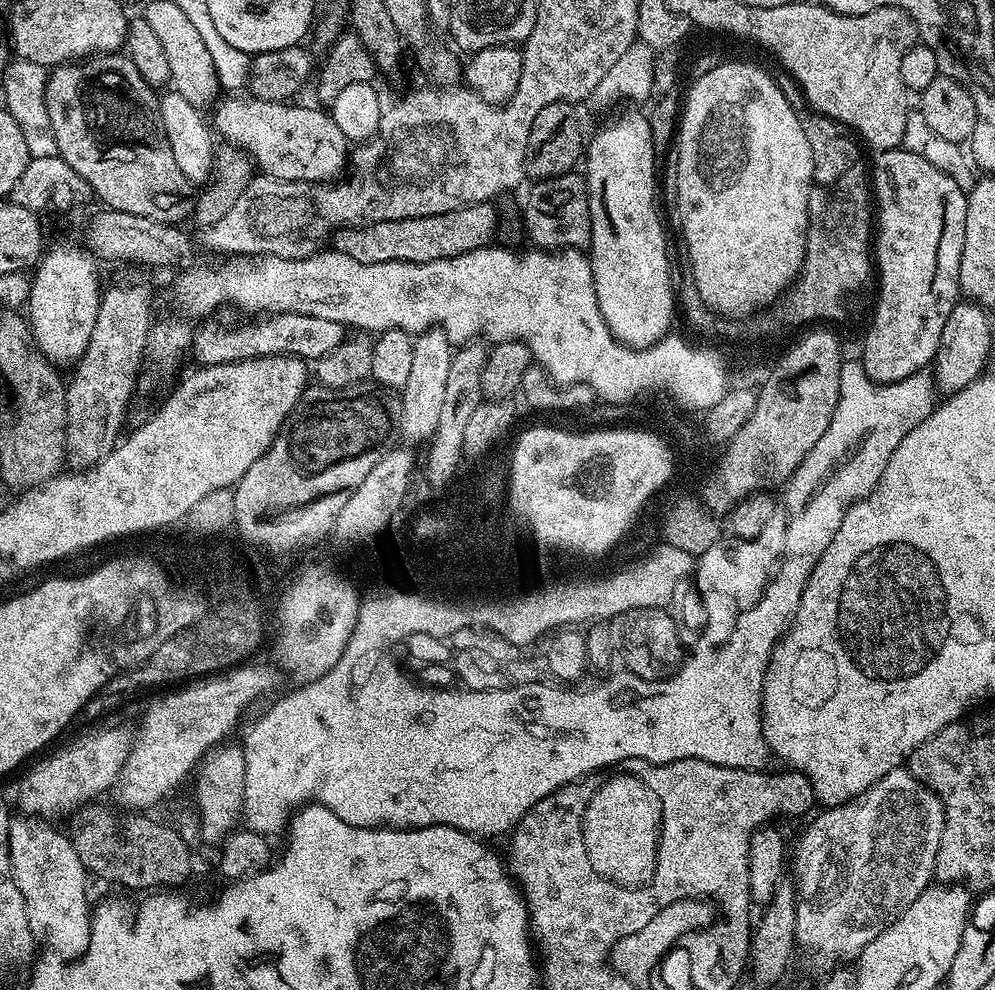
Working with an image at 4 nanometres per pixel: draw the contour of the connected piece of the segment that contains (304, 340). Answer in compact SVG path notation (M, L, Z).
M277 312L256 318L253 324L240 324L235 328L224 320L208 318L203 321L201 328L195 329L192 337L190 356L197 361L197 365L229 364L235 360L252 360L259 356L298 356L305 362L315 362L322 358L322 354L330 354L334 346L338 346L346 338L345 325L338 322L330 322L330 318L314 318L314 314L294 314L293 312Z

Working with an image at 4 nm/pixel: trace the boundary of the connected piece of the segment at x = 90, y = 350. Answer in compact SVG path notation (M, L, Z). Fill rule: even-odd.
M116 284L103 289L94 334L90 334L84 355L75 365L72 381L69 379L66 384L66 460L73 469L99 464L118 443L124 410L132 400L132 391L135 393L138 388L146 338L154 319L151 304L152 296L144 284Z

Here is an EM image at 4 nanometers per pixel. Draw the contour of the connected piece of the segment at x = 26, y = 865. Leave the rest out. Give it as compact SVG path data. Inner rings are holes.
M36 818L19 819L13 819L8 825L8 853L14 882L22 894L22 902L26 902L30 930L37 941L44 940L45 946L56 955L53 957L64 962L74 961L84 955L92 937L92 917L88 904L89 873L84 871L82 858L78 858L78 850L74 850L71 839L65 833L63 836L58 829L48 825L51 823Z

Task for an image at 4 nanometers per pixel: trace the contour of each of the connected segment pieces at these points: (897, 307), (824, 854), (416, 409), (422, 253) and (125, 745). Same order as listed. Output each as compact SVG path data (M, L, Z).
M903 146L899 148L885 148L873 164L870 164L871 191L874 193L874 264L880 267L880 301L876 304L876 313L872 316L872 325L864 336L864 356L862 363L866 374L876 384L893 384L902 382L902 378L910 378L916 372L925 371L935 361L938 350L938 338L942 338L942 326L946 326L946 318L950 318L950 310L961 299L958 266L962 266L962 242L966 242L966 202L965 189L954 182L938 166L926 162L918 154L910 154Z
M901 766L889 770L882 779L876 781L872 787L860 793L859 796L852 797L844 804L828 806L820 811L824 812L818 813L819 811L817 811L811 817L813 820L809 822L808 829L801 834L800 841L796 844L796 857L793 860L791 857L790 860L790 872L796 886L794 930L796 931L796 948L799 955L800 952L804 955L805 962L812 968L828 966L832 968L839 960L850 959L849 961L851 961L853 958L859 957L861 950L870 946L870 942L874 942L874 938L878 938L878 934L882 934L882 930L886 930L886 926L893 924L908 909L910 902L914 902L914 898L918 898L918 894L925 892L933 883L938 846L942 840L942 830L944 829L944 804L927 786L918 782L918 778L914 778L907 767Z
M439 326L421 332L413 339L414 358L410 369L410 378L399 393L400 420L398 416L398 432L408 440L427 441L438 426L438 417L442 411L442 401L446 394L446 377L450 370L450 362L454 345Z
M495 203L472 204L462 210L454 210L450 214L436 214L426 218L406 218L394 222L374 222L365 228L342 228L335 233L335 251L344 252L357 262L434 262L440 258L454 258L458 254L466 254L475 248L483 248L493 243L492 235L496 232L496 207Z
M106 728L88 736L80 737L76 744L60 750L52 756L41 757L40 762L35 761L30 766L33 767L25 774L18 786L18 804L23 811L21 813L26 816L52 818L48 816L58 816L72 810L73 812L77 811L80 807L101 797L98 795L102 792L107 793L116 783L117 776L132 749L133 739L133 735L129 734L124 728Z

